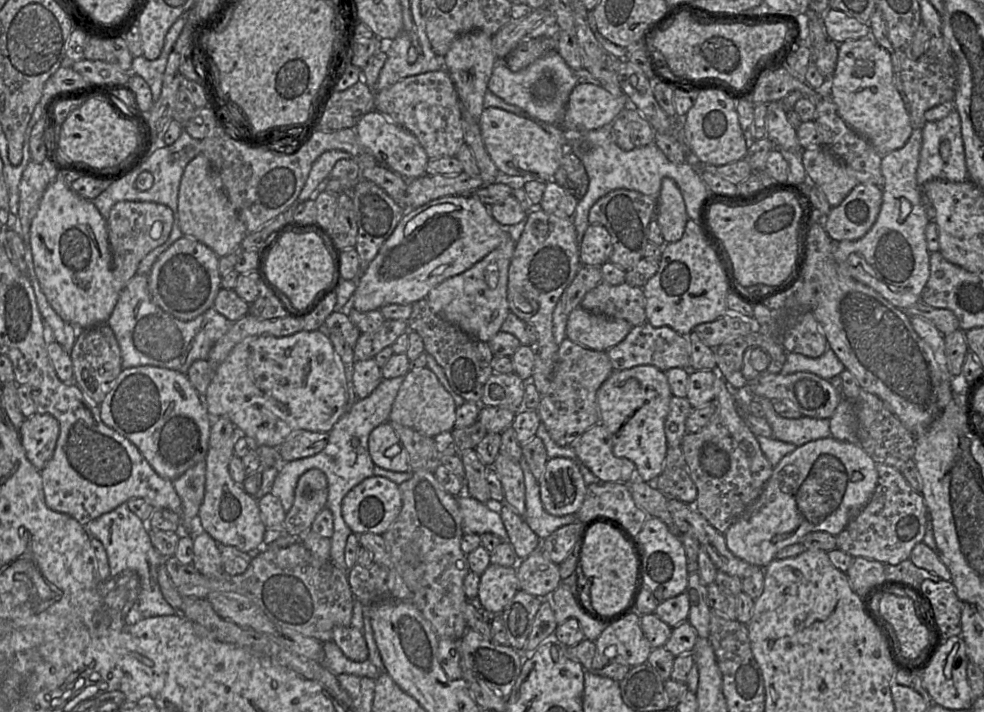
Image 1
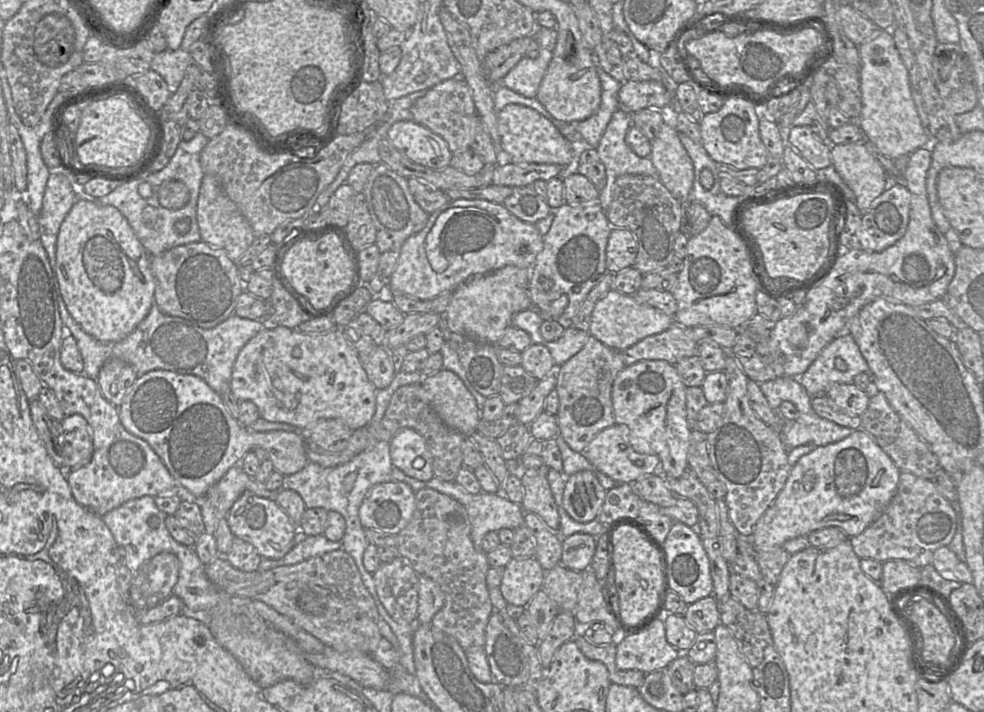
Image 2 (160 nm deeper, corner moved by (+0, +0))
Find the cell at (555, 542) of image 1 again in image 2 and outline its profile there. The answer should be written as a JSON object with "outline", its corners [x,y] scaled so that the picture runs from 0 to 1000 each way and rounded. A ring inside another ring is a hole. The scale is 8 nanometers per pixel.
{"outline":[[[584,749],[571,757],[569,792],[581,801],[596,802],[606,774],[605,754],[593,749]]]}

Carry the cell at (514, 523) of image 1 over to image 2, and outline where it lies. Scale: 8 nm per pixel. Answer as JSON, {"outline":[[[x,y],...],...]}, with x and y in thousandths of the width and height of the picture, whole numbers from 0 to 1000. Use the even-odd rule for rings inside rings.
{"outline":[[[534,721],[532,736],[540,743],[545,756],[543,782],[553,801],[569,792],[571,779],[571,757],[564,746],[558,743],[553,732],[542,721]]]}

